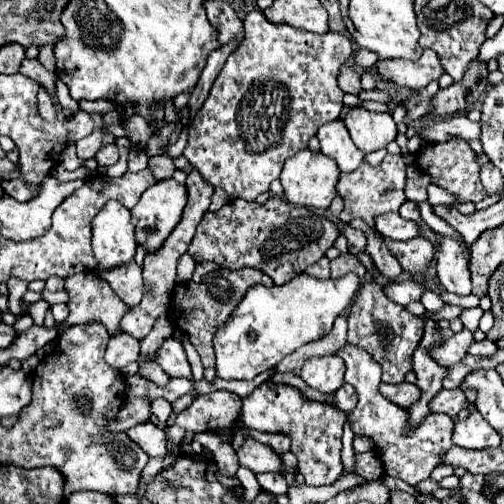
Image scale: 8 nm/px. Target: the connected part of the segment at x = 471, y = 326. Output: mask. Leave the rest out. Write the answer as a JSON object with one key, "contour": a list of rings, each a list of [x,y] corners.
{"contour":[[[473,307],[473,309],[465,309],[459,319],[463,321],[463,327],[469,331],[475,331],[479,327],[479,319],[483,317],[483,309],[481,307]]]}

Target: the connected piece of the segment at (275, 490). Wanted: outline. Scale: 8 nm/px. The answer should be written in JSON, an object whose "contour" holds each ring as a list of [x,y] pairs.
{"contour":[[[259,473],[257,481],[265,491],[269,491],[273,495],[281,495],[281,493],[289,491],[289,485],[287,485],[285,477],[279,475],[279,473]]]}

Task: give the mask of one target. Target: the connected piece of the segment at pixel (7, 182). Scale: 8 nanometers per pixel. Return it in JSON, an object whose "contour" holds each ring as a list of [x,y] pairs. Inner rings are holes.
{"contour":[[[17,177],[17,179],[1,179],[1,187],[3,187],[3,191],[7,195],[11,195],[17,201],[29,201],[39,191],[39,187],[33,187],[31,189],[21,177]]]}

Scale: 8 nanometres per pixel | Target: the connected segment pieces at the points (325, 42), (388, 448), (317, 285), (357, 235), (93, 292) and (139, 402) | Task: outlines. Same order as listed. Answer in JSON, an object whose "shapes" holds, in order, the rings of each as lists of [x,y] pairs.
{"shapes":[[[[257,9],[245,17],[243,27],[243,43],[225,61],[207,101],[189,125],[189,141],[183,157],[191,159],[191,165],[211,187],[221,187],[227,195],[255,201],[257,195],[269,191],[271,181],[279,179],[283,163],[297,151],[307,149],[309,139],[321,125],[339,117],[343,91],[337,85],[337,73],[349,61],[353,47],[345,33],[311,33],[287,23],[271,23]]],[[[349,343],[343,345],[343,349],[339,349],[337,355],[345,361],[345,367],[347,367],[345,383],[353,385],[359,395],[355,409],[351,409],[347,413],[347,421],[351,425],[351,431],[355,435],[365,435],[365,437],[373,439],[377,455],[381,457],[383,467],[385,467],[385,475],[403,479],[409,485],[417,485],[419,481],[427,479],[431,475],[431,471],[437,465],[441,465],[441,455],[449,447],[453,447],[453,443],[451,443],[453,419],[443,413],[429,413],[419,427],[415,427],[411,431],[405,429],[407,411],[397,407],[391,401],[387,401],[379,393],[381,367],[373,361],[373,357],[367,351],[363,351],[361,347],[349,345]]],[[[301,273],[279,287],[251,287],[231,313],[229,321],[223,323],[213,337],[215,375],[221,379],[251,381],[259,373],[273,369],[285,355],[293,353],[301,345],[325,337],[331,331],[335,317],[351,305],[359,285],[361,281],[353,273],[325,281]]],[[[347,225],[341,233],[347,237],[347,241],[349,241],[349,251],[351,251],[353,255],[365,251],[365,243],[367,243],[367,241],[365,241],[365,235],[363,235],[361,231],[355,231],[353,227]]],[[[93,273],[71,275],[65,279],[65,291],[69,293],[69,301],[67,301],[69,317],[59,325],[57,339],[69,326],[87,323],[102,323],[107,327],[109,335],[119,335],[119,321],[127,313],[127,305],[123,305],[123,301],[119,301],[119,297],[115,297],[111,287],[101,277],[95,277]]],[[[129,399],[125,401],[125,405],[119,411],[119,419],[111,421],[111,425],[107,425],[107,431],[125,431],[131,429],[133,425],[145,423],[151,417],[151,403],[147,399]]]]}

